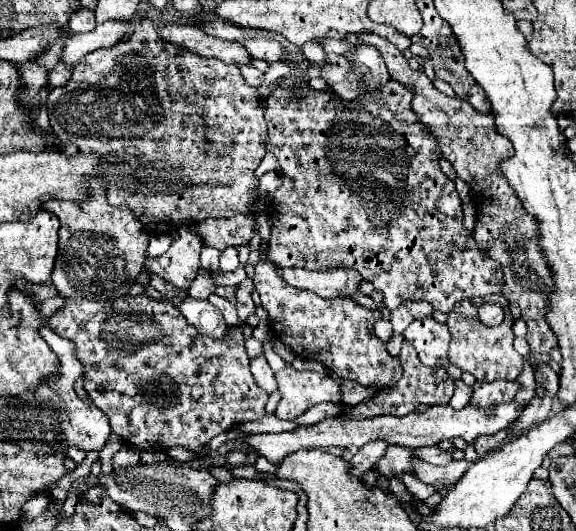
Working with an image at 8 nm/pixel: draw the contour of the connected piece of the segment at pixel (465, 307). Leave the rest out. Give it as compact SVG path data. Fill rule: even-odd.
M463 299L449 313L447 325L453 335L449 345L451 365L457 365L461 371L469 371L479 381L497 381L497 379L515 381L517 379L517 375L523 369L523 357L513 347L513 331L511 331L513 317L509 311L505 313L505 319L501 325L489 327L489 325L483 325L475 315L475 299Z

